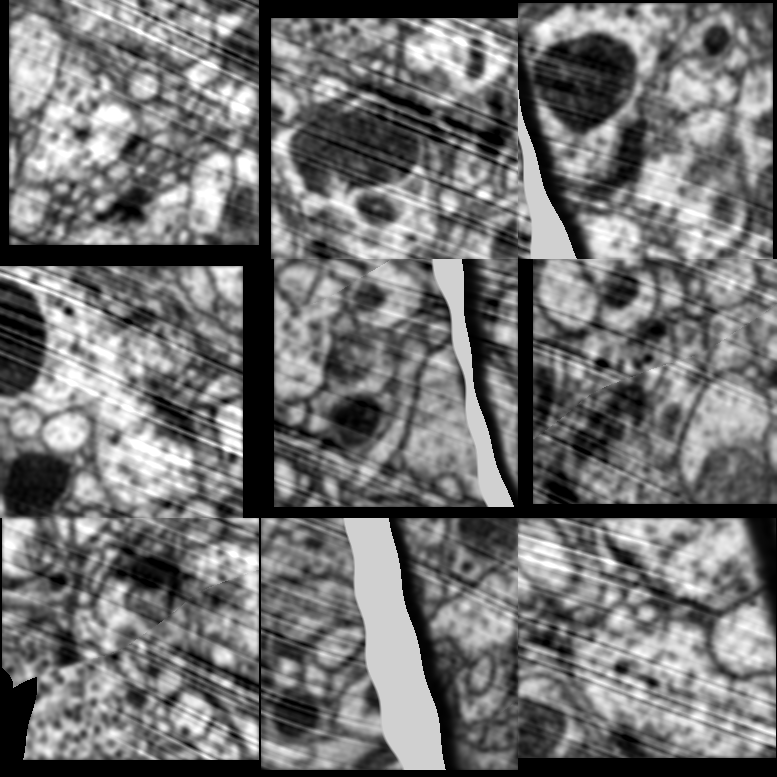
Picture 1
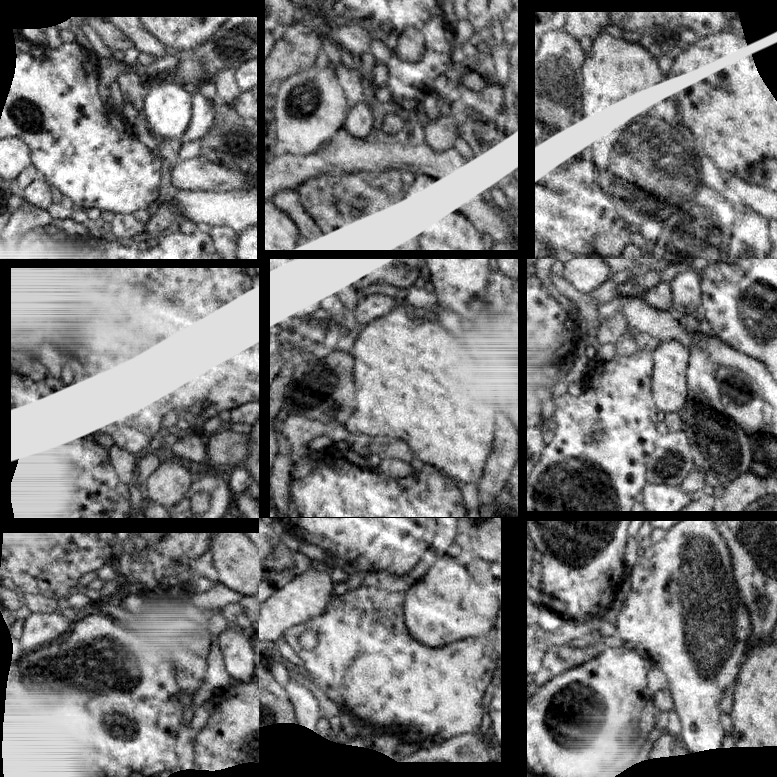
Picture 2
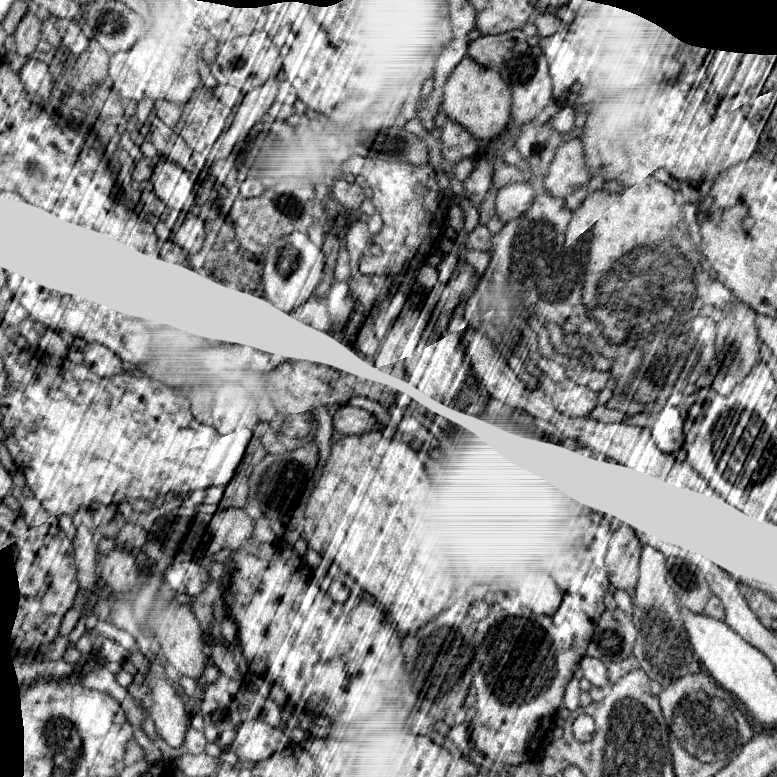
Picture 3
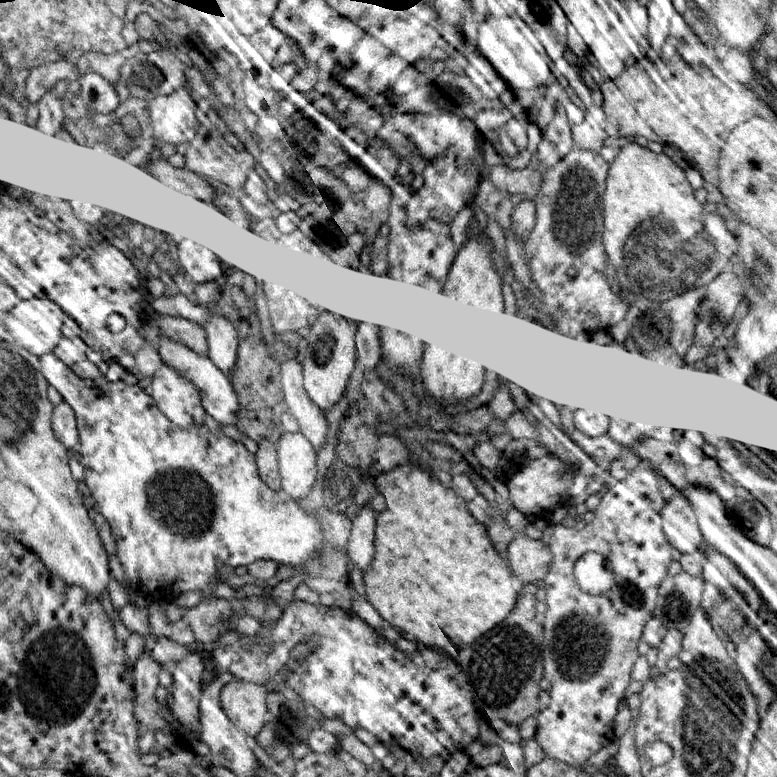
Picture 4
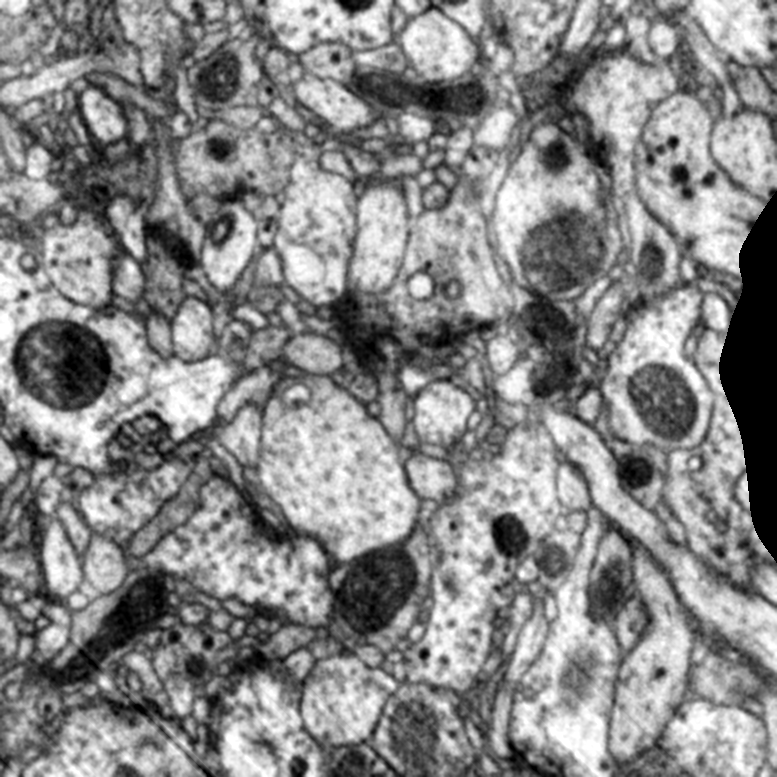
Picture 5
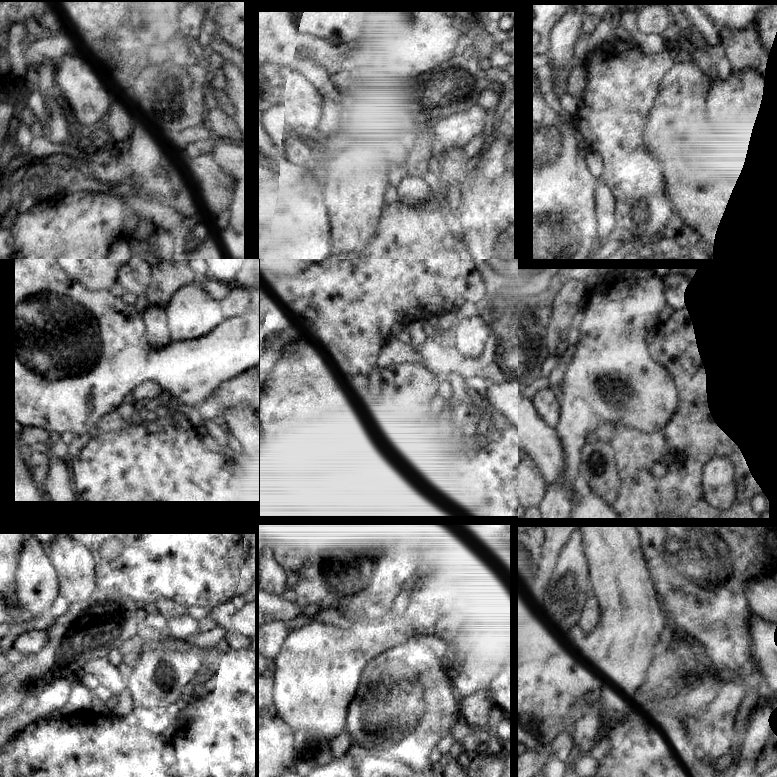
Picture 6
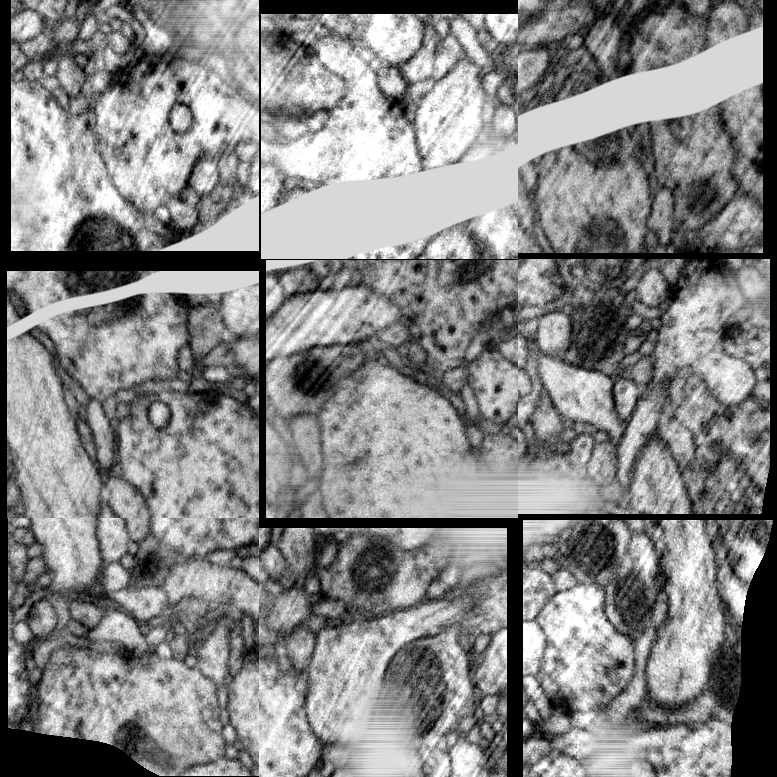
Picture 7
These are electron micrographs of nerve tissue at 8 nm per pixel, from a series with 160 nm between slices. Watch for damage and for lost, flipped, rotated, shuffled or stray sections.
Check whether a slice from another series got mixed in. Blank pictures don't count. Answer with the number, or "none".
none

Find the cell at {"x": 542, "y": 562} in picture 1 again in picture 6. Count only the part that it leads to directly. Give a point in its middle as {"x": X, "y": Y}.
{"x": 77, "y": 567}

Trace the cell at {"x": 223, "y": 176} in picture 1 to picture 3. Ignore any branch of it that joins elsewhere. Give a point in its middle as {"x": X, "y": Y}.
{"x": 623, "y": 557}

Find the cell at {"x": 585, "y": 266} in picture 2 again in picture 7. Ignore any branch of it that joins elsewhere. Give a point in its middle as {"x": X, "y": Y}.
{"x": 554, "y": 334}

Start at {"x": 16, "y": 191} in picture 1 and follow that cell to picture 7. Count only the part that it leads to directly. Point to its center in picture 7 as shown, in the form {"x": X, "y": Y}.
{"x": 504, "y": 454}

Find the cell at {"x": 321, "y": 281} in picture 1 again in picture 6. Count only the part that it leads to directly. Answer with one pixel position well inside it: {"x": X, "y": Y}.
{"x": 192, "y": 313}

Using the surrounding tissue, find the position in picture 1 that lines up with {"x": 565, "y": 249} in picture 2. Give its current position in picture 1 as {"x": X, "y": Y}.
{"x": 132, "y": 38}

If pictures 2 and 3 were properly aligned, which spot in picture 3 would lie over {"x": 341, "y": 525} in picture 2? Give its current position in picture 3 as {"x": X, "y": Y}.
{"x": 306, "y": 667}

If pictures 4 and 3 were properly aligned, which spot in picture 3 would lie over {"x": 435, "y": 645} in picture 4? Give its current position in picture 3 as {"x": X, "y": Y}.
{"x": 366, "y": 600}

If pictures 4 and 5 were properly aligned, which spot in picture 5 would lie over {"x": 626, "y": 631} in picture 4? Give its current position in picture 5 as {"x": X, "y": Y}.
{"x": 507, "y": 570}

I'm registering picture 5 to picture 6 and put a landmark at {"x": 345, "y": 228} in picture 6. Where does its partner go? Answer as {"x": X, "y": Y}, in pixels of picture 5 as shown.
{"x": 379, "y": 238}

